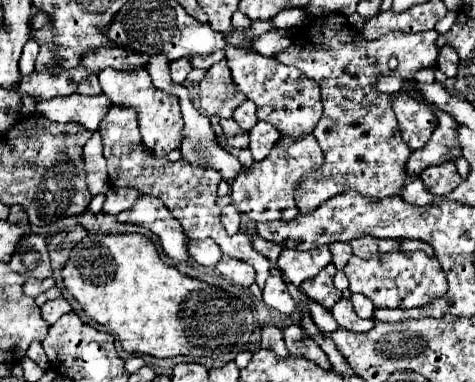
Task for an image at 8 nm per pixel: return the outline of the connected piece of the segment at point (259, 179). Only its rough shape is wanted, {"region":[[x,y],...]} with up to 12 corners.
{"region":[[313,134],[279,138],[231,184],[249,222],[299,214],[299,178],[323,164]]}

